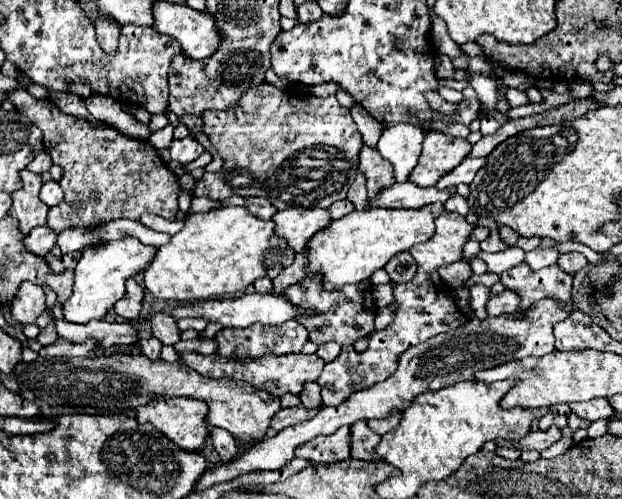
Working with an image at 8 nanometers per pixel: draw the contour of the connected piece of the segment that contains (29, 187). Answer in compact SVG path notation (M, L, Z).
M24 169L20 175L24 181L24 187L20 191L12 193L14 203L10 207L10 215L20 221L20 231L26 235L26 233L30 233L30 229L46 223L48 205L44 205L38 197L40 187L42 187L40 175L36 175L28 169Z

